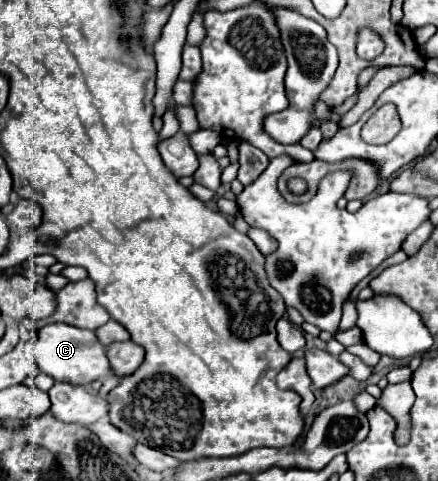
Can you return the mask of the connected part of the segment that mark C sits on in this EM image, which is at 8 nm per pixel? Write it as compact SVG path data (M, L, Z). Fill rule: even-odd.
M47 324L39 330L35 342L27 346L27 356L37 362L39 370L57 382L67 384L91 384L97 378L109 374L109 362L105 358L105 348L97 342L95 332L73 328L69 324Z

